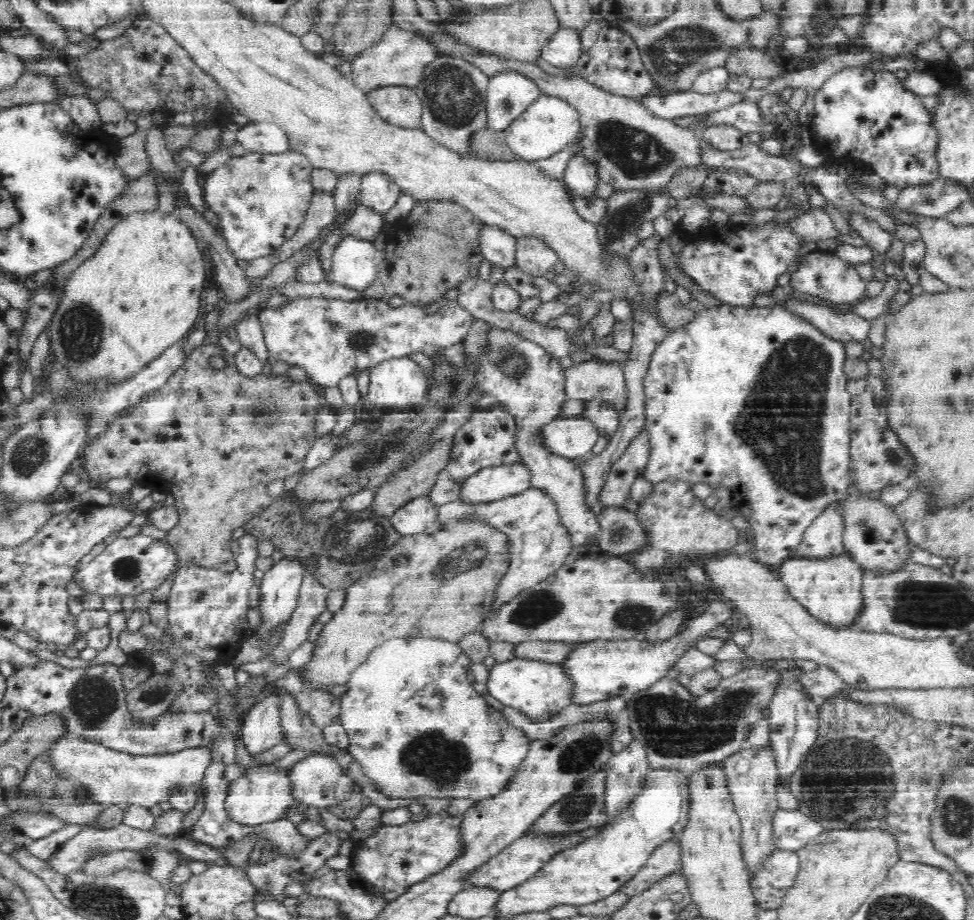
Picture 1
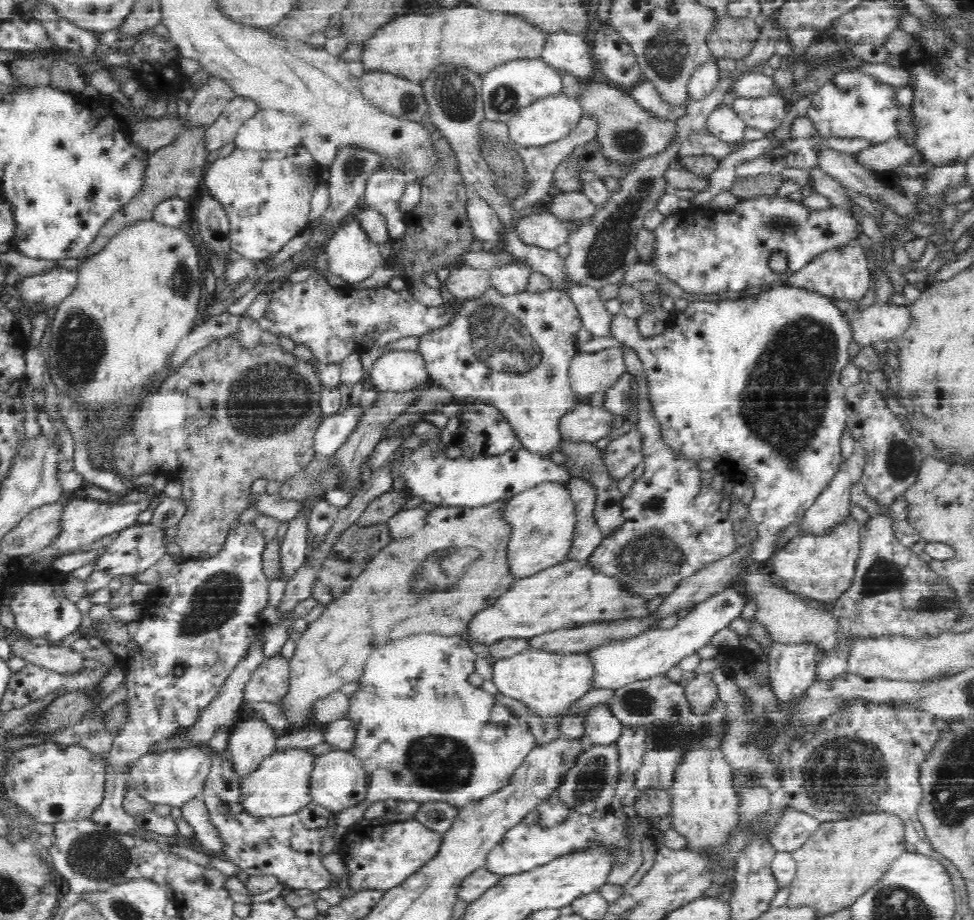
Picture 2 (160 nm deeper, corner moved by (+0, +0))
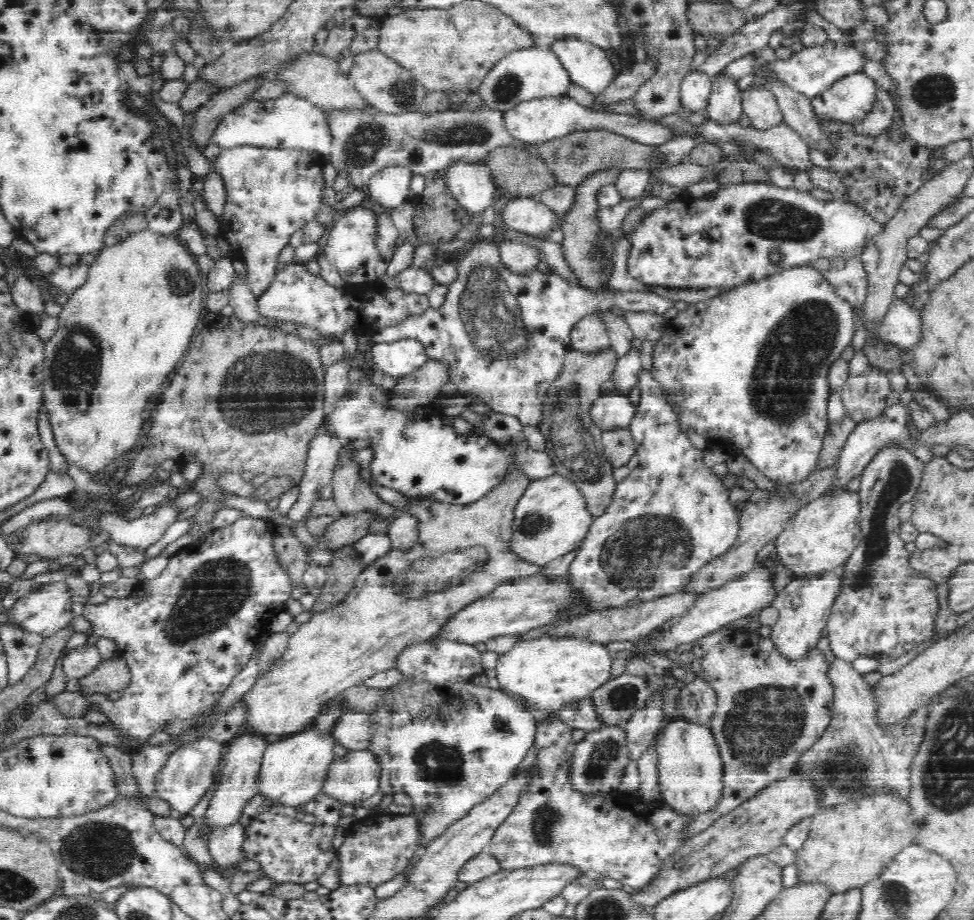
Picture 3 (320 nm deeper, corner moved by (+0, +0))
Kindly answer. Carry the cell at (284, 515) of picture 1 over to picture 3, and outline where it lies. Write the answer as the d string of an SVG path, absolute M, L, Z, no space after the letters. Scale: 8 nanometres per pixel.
M356 543L340 547L331 550L334 556L332 556L332 562L324 568L327 581L315 600L312 609L314 613L322 612L346 598L363 568L361 564L363 560L356 554L358 552Z

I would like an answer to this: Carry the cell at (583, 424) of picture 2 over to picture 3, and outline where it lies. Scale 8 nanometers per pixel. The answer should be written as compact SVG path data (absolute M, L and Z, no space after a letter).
M600 394L590 408L589 418L600 431L613 431L629 427L635 410L631 402L620 395Z

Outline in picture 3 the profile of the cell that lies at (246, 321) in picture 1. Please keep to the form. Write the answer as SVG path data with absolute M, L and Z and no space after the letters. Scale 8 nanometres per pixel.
M239 146L222 149L212 161L212 171L222 179L226 189L227 201L223 214L220 233L228 241L235 256L247 267L246 284L260 302L274 283L277 274L277 257L284 246L290 244L294 232L299 232L308 222L314 220L322 208L322 186L324 177L322 168L327 157L316 151L306 149L267 149L255 146Z

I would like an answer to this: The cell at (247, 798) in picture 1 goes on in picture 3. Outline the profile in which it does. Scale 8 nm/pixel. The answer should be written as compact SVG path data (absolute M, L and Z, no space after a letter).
M310 730L289 735L284 740L271 739L258 774L255 801L266 799L271 806L283 808L300 808L310 803L310 800L321 794L328 766L334 757L334 744L330 732Z

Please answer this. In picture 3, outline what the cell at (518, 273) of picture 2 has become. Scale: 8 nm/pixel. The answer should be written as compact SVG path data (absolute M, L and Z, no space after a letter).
M512 241L497 242L498 257L505 272L513 276L530 276L539 264L534 247L526 247Z

